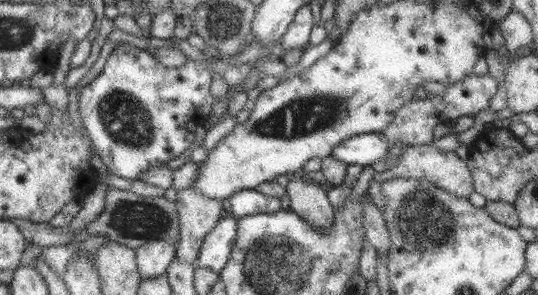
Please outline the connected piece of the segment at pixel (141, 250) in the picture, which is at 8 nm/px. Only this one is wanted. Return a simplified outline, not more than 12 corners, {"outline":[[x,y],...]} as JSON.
{"outline":[[154,240],[135,249],[143,278],[166,274],[176,245]]}

